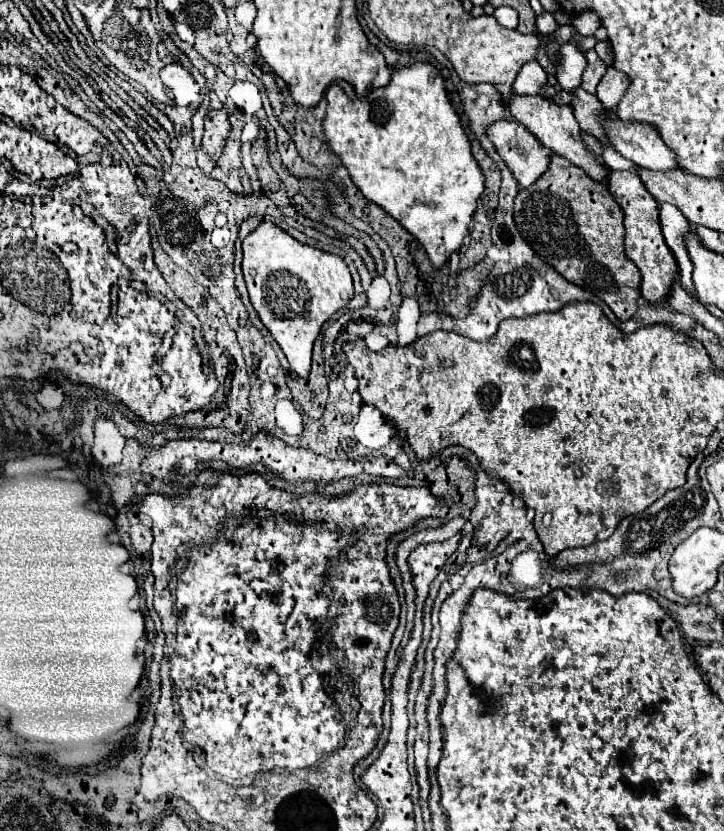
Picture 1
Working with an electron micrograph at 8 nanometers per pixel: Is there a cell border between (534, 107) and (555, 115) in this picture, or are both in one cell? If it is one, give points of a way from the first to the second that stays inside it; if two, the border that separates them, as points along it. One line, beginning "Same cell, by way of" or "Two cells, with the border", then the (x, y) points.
Same cell, by way of (545, 110)

